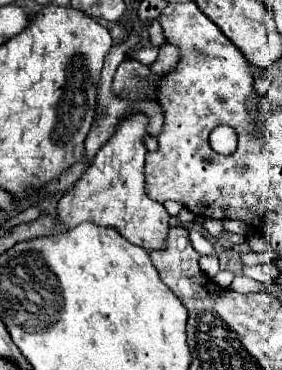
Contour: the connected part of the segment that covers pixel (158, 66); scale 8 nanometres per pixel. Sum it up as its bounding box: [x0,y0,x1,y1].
[150,43,180,75]

